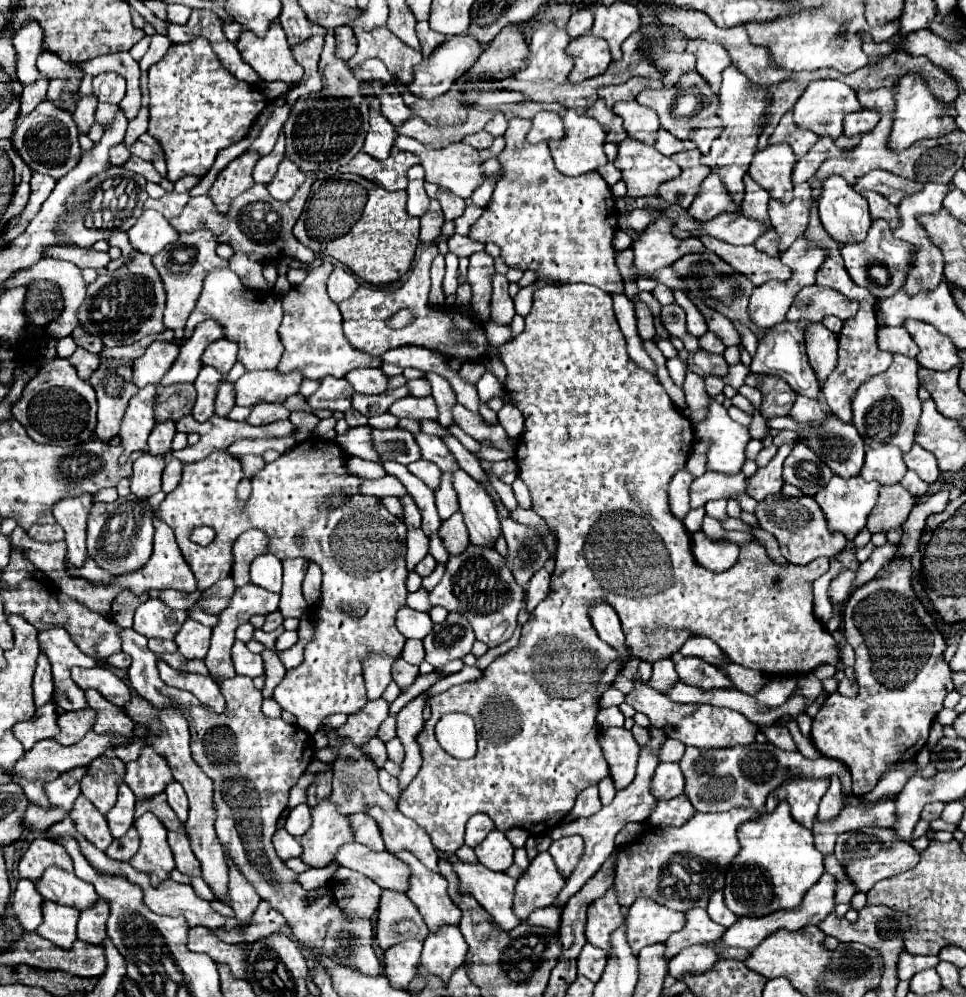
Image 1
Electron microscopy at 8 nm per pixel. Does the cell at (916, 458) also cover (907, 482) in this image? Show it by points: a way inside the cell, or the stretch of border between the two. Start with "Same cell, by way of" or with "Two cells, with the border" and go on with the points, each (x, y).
Two cells, with the border (909, 469), (913, 470), (922, 480), (924, 480), (924, 482), (927, 482), (931, 487)

